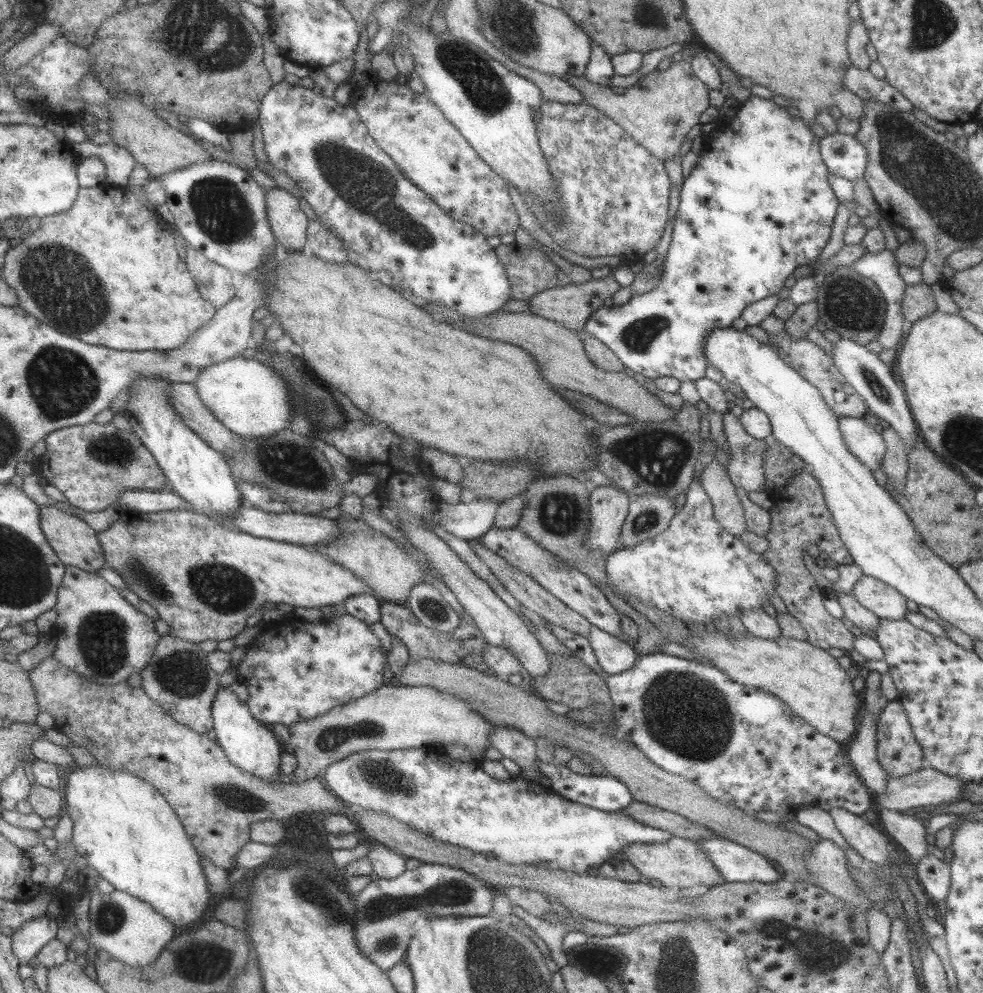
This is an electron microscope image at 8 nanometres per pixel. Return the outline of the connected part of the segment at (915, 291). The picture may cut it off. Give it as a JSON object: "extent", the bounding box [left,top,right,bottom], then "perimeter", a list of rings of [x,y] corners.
{"extent":[901,283,936,330],"perimeter":[[[918,283],[906,286],[901,298],[901,313],[903,313],[903,330],[909,330],[911,324],[936,310],[935,301],[929,286]]]}

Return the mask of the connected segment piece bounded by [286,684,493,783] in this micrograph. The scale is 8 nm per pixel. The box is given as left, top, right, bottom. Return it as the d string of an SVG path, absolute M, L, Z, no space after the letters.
M381 685L365 696L338 704L328 712L311 718L310 720L299 720L288 726L289 738L286 743L291 745L298 760L298 766L293 770L295 781L305 781L317 778L317 773L325 770L333 762L342 760L355 752L367 750L405 750L407 748L420 748L425 745L459 744L470 751L470 754L478 752L474 762L480 765L484 760L483 752L489 747L489 734L491 725L477 712L471 711L467 703L463 703L455 696L437 691L428 686L392 686Z

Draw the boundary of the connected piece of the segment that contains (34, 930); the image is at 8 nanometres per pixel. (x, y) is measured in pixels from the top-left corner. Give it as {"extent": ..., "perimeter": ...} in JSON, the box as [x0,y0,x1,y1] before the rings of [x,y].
{"extent":[10,914,59,965],"perimeter":[[[47,914],[23,922],[10,936],[11,952],[18,965],[30,965],[41,947],[55,937],[59,926],[56,919]]]}

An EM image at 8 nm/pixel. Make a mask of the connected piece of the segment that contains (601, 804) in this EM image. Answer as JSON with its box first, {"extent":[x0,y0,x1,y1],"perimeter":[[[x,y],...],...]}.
{"extent":[534,760,634,812],"perimeter":[[[537,760],[534,766],[539,770],[539,774],[547,776],[551,783],[549,788],[566,799],[575,801],[591,808],[596,808],[605,812],[618,812],[631,803],[634,798],[628,788],[620,780],[613,776],[605,775],[583,775],[572,772],[565,765],[556,765],[549,762]]]}

